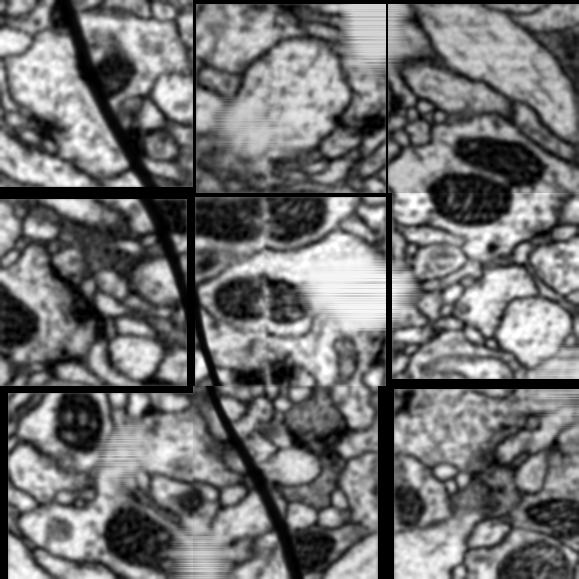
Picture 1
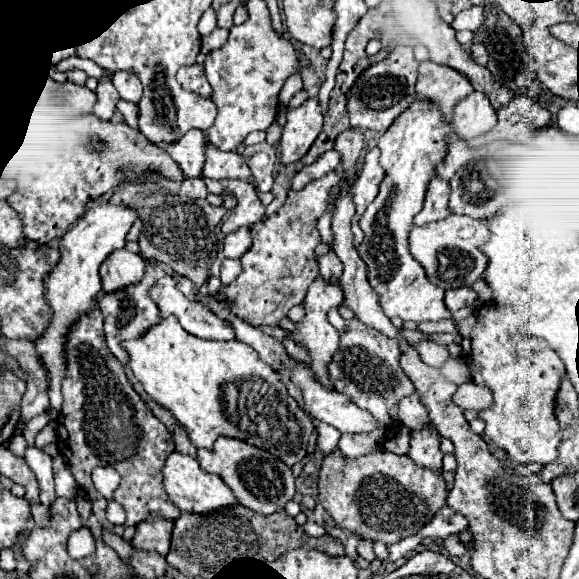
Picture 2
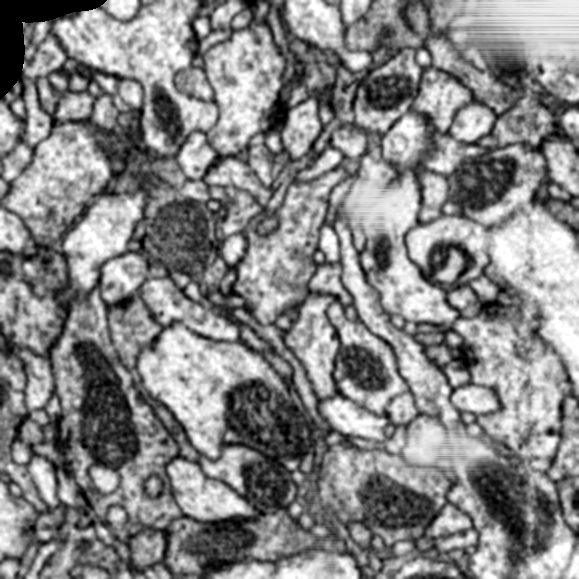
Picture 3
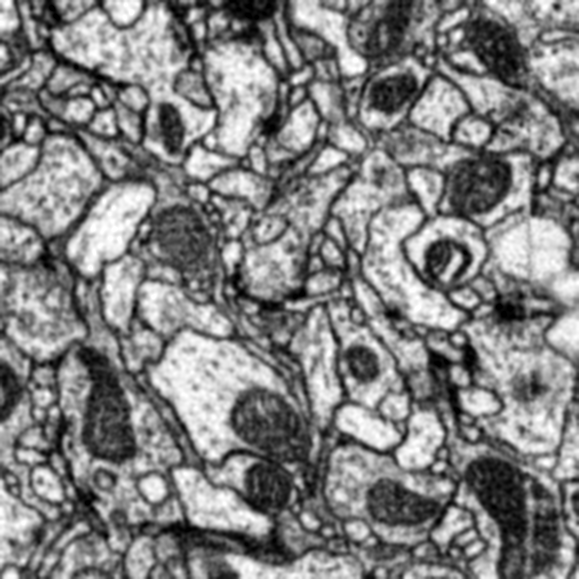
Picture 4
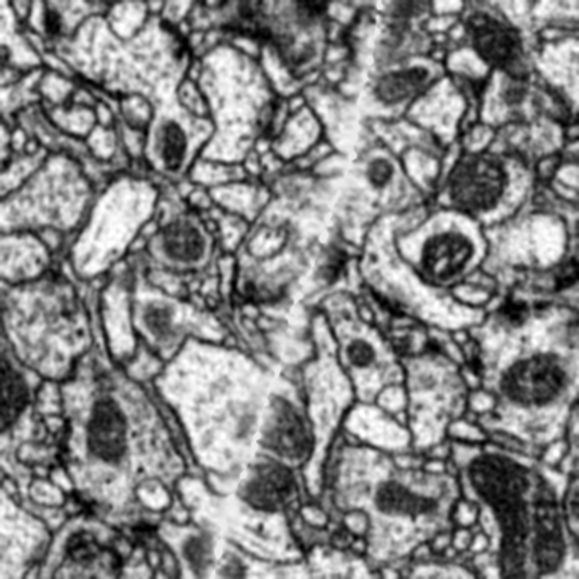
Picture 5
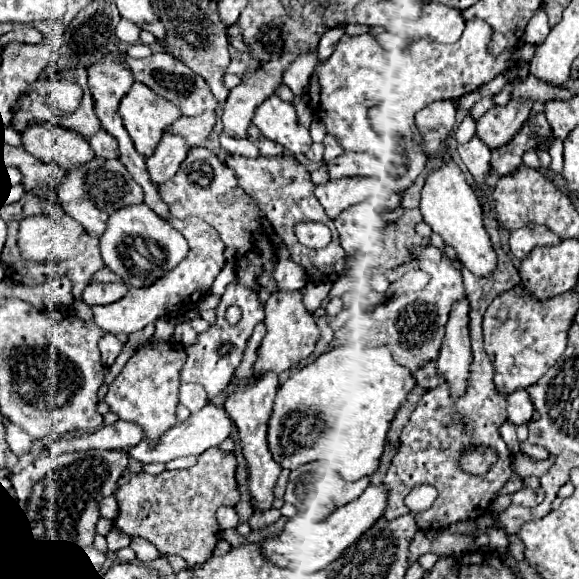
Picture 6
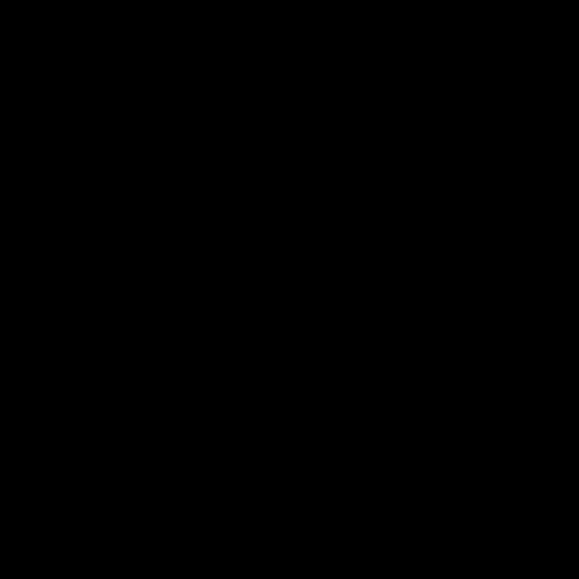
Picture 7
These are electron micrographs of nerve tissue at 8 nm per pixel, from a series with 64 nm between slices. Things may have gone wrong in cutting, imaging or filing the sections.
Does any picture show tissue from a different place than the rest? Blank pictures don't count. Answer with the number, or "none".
1

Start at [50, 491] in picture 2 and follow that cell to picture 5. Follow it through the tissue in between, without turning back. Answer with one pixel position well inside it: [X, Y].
[43, 492]

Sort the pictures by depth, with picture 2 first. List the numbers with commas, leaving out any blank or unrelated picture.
2, 3, 4, 5, 6

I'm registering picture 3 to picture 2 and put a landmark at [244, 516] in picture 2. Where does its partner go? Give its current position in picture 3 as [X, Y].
[244, 516]

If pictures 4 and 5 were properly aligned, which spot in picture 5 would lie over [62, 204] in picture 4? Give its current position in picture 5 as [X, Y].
[61, 209]

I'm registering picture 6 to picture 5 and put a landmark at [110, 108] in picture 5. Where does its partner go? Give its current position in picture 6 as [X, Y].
[465, 110]

